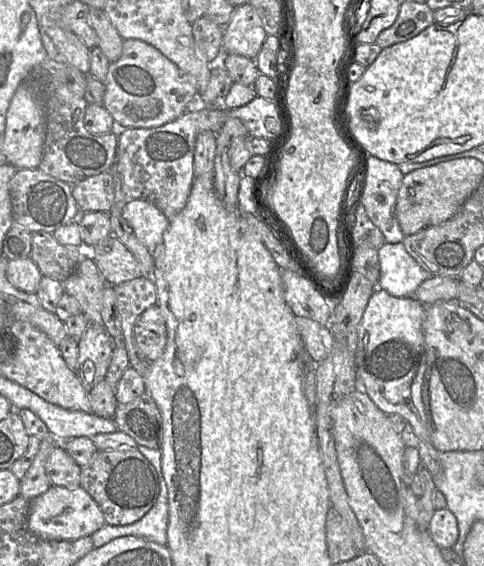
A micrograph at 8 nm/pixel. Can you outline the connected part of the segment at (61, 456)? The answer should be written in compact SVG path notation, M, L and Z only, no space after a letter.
M61 443L52 450L46 463L51 485L75 489L81 486L81 467L67 453Z

